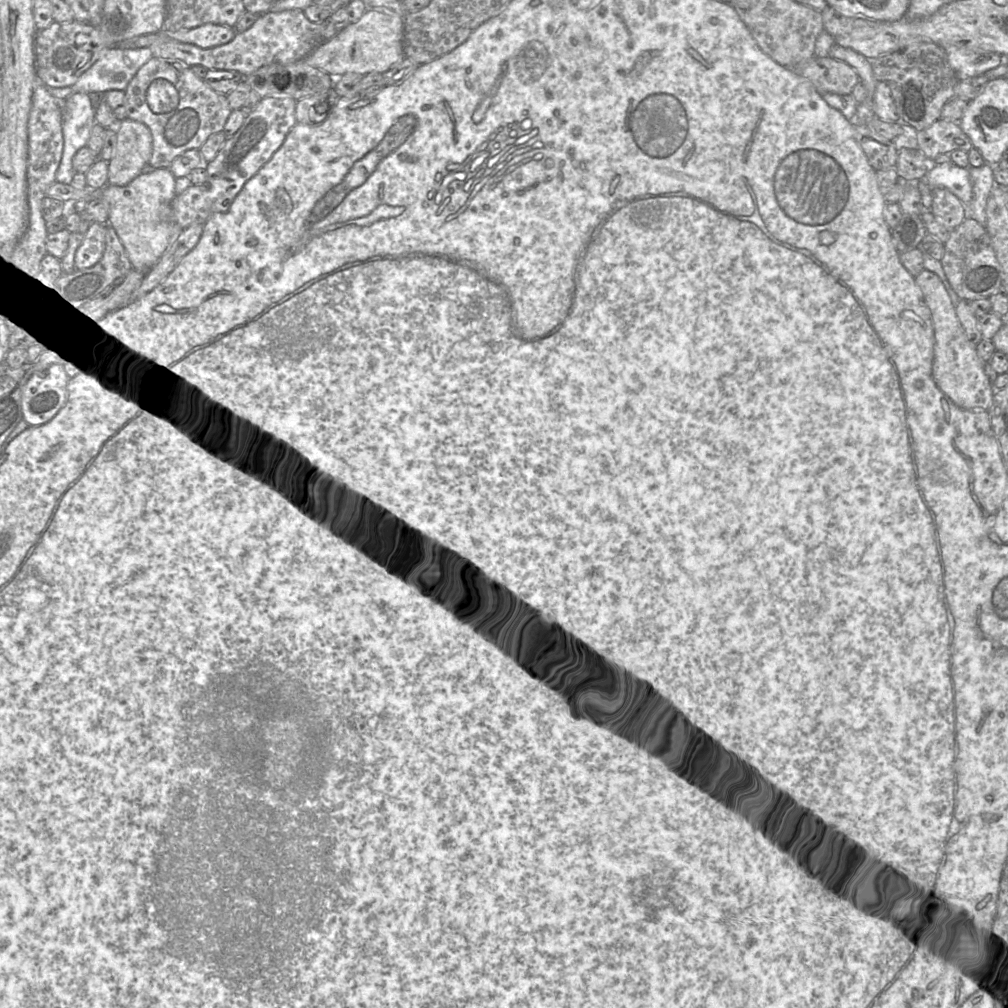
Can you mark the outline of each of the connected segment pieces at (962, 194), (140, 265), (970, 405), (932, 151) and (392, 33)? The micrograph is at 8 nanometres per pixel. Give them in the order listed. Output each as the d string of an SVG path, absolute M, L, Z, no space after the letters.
M944 162L928 170L921 179L932 189L950 190L961 201L965 211L969 208L973 198L973 187L966 167L957 166L953 162Z
M155 169L148 174L140 174L126 186L106 185L101 190L88 188L78 190L70 184L54 181L46 190L46 197L60 201L66 210L71 207L80 214L83 206L105 199L109 204L108 227L112 227L120 239L134 270L148 272L161 258L169 245L182 230L173 220L172 202L176 196L176 177L167 169Z
M923 269L915 277L924 303L929 309L933 324L932 376L937 387L957 407L969 411L987 411L992 403L995 389L984 371L984 364L963 330L956 315L956 307L936 273Z
M939 119L926 129L918 131L917 142L918 148L929 159L956 149L968 152L973 147L959 121L944 119Z
M367 8L358 21L347 23L332 39L317 47L302 61L332 77L341 77L346 73L361 76L371 72L382 74L404 59L403 35L403 16Z

